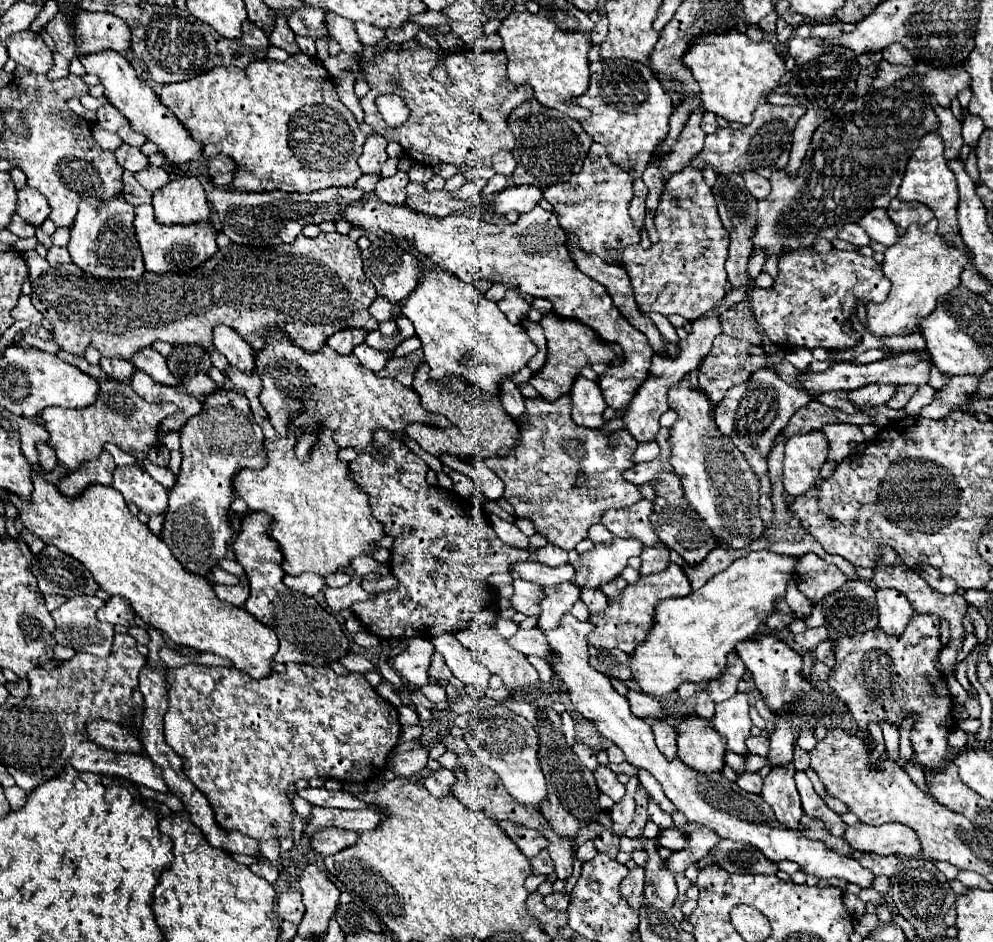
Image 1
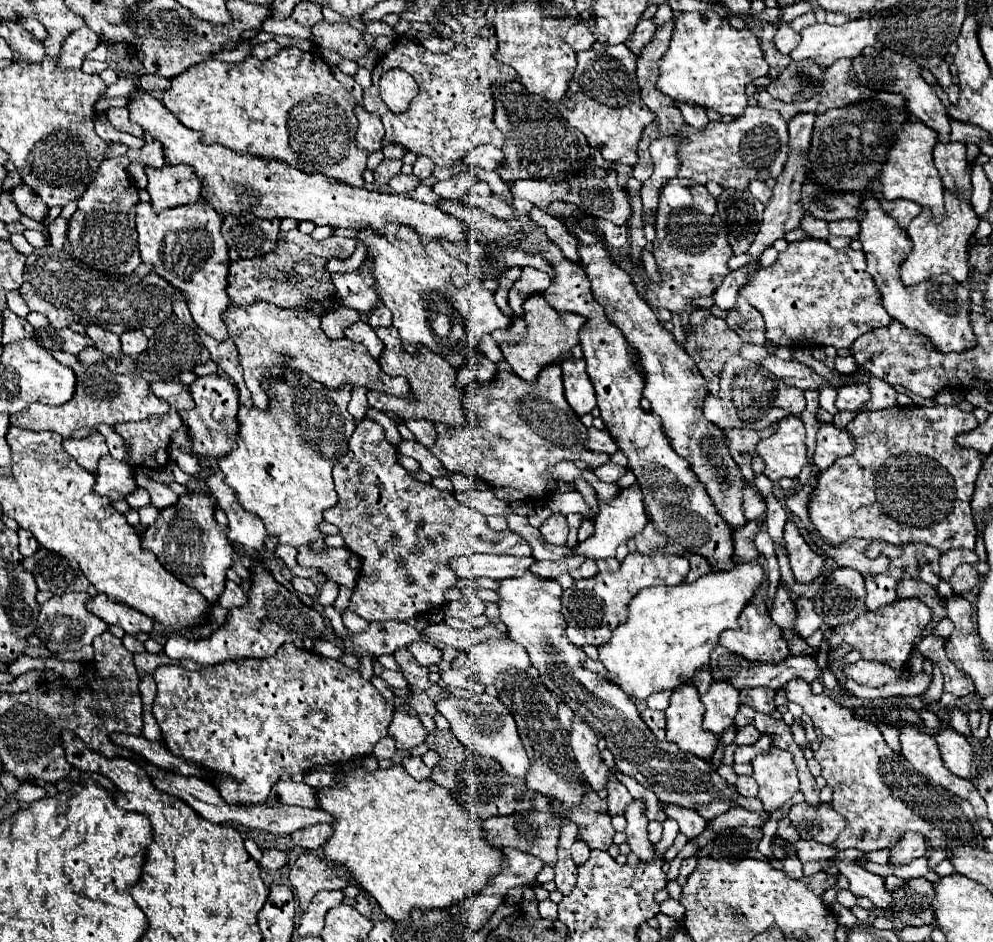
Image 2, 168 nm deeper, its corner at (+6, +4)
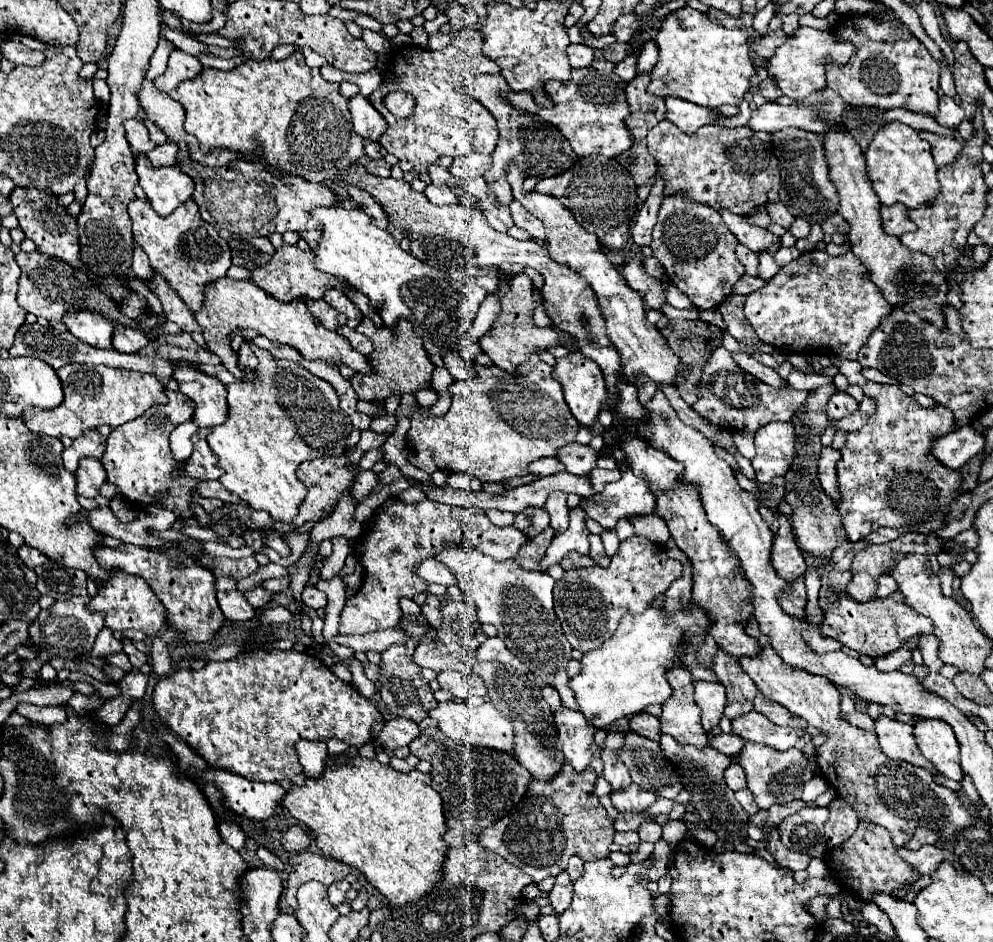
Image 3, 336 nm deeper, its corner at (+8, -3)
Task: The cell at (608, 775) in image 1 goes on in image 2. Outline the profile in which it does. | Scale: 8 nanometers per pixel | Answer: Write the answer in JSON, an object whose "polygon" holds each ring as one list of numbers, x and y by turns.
{"polygon":[[576,715,570,731,570,745,574,749,574,757,584,771,586,781,594,791,606,789,608,785,608,765,600,759,600,751,596,747,598,735]]}

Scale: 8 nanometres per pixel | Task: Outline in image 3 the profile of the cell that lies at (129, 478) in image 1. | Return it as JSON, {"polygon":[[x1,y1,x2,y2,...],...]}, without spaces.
{"polygon":[[84,458,80,460,76,476,76,492,84,498,96,498,98,488,106,482,106,472,102,468,102,462,96,458]]}

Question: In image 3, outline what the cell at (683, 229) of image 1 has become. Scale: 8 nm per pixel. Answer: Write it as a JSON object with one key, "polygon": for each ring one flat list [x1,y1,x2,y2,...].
{"polygon":[[664,196,652,238,654,258,698,310,718,308,732,294,732,286,744,276,744,266,736,258,738,240,714,208,692,204,684,196]]}

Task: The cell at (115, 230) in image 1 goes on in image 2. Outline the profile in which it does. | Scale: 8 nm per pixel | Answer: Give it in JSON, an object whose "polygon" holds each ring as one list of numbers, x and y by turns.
{"polygon":[[126,155,102,161,96,179,78,199,78,209,68,221,68,241,72,247,72,255,80,261,86,261,86,265,94,269,116,275,130,275,142,263,138,255,136,225,134,225,138,191,126,171,128,163,130,159]]}

